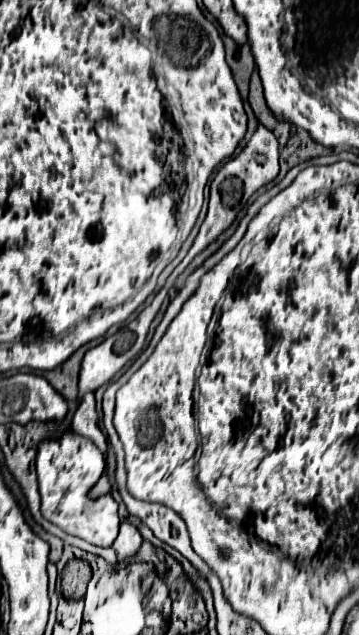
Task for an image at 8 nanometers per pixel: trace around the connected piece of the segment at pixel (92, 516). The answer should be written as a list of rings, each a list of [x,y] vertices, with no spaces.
[[[66,431],[58,441],[44,441],[38,447],[38,485],[42,497],[42,515],[62,531],[76,535],[92,545],[108,547],[118,533],[118,505],[112,495],[90,499],[88,491],[104,473],[104,457],[100,449],[86,437]]]

